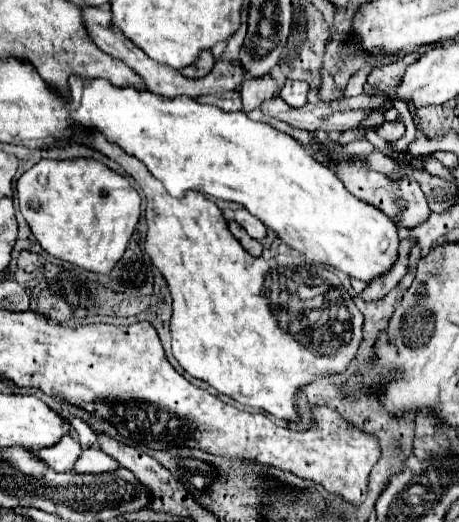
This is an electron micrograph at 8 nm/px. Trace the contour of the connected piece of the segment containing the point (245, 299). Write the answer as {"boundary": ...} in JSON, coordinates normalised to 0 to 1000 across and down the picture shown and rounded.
{"boundary":[[[163,239],[159,255],[216,293],[255,308],[277,328],[277,335],[298,347],[320,377],[316,481],[329,492],[329,504],[364,534],[377,569],[373,642],[377,680],[390,699],[416,722],[455,734],[477,753],[534,780],[577,784],[608,803],[647,807],[643,753],[699,718],[747,711],[760,692],[773,688],[791,646],[791,603],[760,561],[747,554],[734,527],[712,511],[664,504],[647,489],[608,489],[599,508],[569,492],[547,492],[508,454],[481,400],[460,381],[442,377],[434,366],[407,366],[399,377],[377,381],[364,374],[364,366],[355,366],[355,354],[303,305],[268,293],[268,285],[259,285],[251,274],[237,274],[216,251],[194,251],[176,239]]]}

